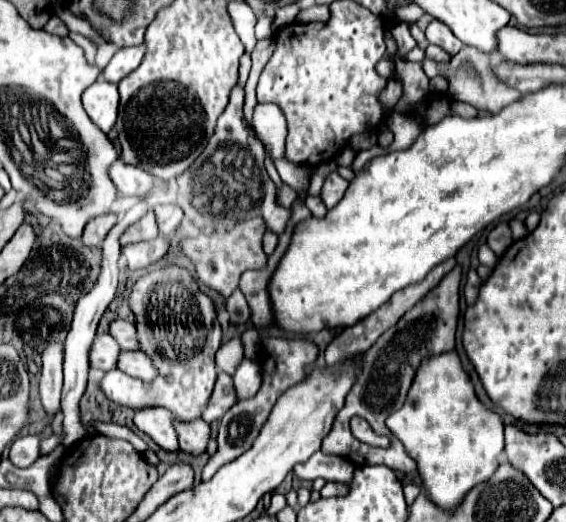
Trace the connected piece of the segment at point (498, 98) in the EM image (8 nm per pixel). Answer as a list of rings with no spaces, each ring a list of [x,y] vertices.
[[[462,47],[446,65],[440,65],[429,59],[423,60],[423,70],[429,77],[439,76],[446,77],[450,83],[450,97],[470,103],[474,105],[478,111],[486,111],[486,113],[498,113],[502,111],[502,107],[514,103],[514,99],[522,99],[520,91],[514,91],[514,87],[506,87],[506,83],[498,83],[498,79],[494,79],[494,73],[490,69],[490,59],[486,53],[478,51],[476,47]]]

